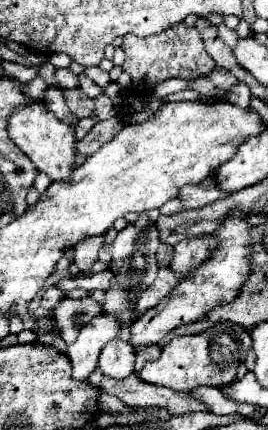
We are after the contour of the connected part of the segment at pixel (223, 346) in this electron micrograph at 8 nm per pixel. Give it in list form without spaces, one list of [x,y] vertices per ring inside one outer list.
[[[216,323],[198,335],[182,335],[174,337],[168,345],[164,345],[162,355],[156,361],[148,361],[140,371],[140,377],[148,383],[170,387],[174,391],[190,391],[198,385],[218,387],[224,381],[232,381],[236,377],[236,367],[246,359],[252,349],[250,333],[236,323]]]

